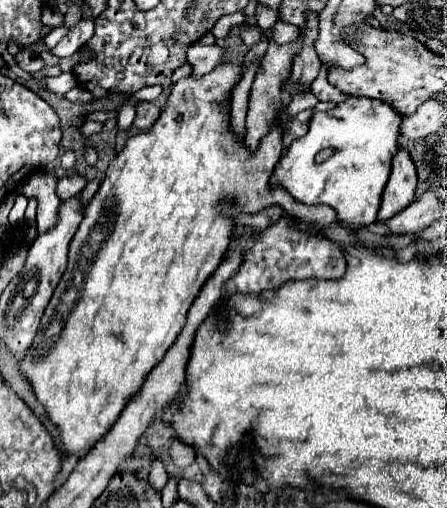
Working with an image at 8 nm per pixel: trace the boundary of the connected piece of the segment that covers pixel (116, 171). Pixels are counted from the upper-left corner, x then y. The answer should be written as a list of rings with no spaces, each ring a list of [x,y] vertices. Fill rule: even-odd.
[[[225,61],[203,77],[179,79],[171,89],[167,109],[159,121],[149,131],[129,137],[119,155],[109,163],[97,195],[85,207],[85,217],[69,245],[67,271],[43,311],[25,359],[19,363],[37,401],[57,427],[67,453],[79,457],[79,453],[91,449],[97,439],[109,433],[113,421],[117,421],[129,399],[137,395],[145,377],[161,363],[185,327],[193,299],[221,263],[233,237],[231,219],[215,209],[221,197],[233,199],[247,213],[255,213],[267,205],[281,205],[301,223],[313,227],[341,225],[331,207],[297,203],[281,185],[271,183],[273,171],[283,155],[283,129],[271,129],[255,155],[235,145],[229,113],[223,113],[213,103],[229,99],[231,89],[239,81],[239,73],[239,65]],[[95,233],[101,233],[103,239],[97,239]]]

